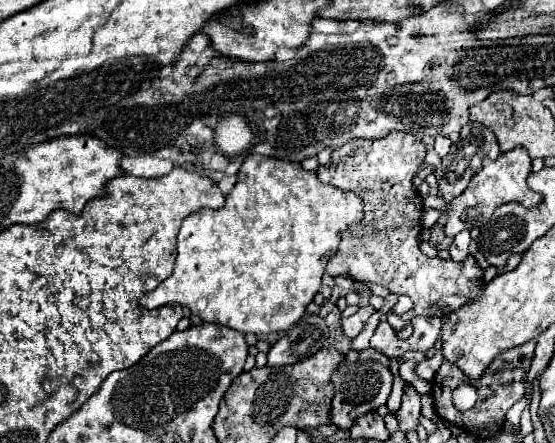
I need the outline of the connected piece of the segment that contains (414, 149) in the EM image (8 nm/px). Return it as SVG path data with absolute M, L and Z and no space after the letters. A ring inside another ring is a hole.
M391 131L387 137L375 139L375 141L363 141L363 139L351 139L343 147L335 149L331 153L331 161L327 165L321 165L317 169L317 177L323 183L335 185L343 191L353 191L355 195L361 197L363 201L363 219L357 225L347 227L347 231L341 233L341 243L337 253L331 257L331 261L325 267L325 273L335 277L335 275L349 275L355 281L371 281L387 287L391 293L405 293L413 301L413 309L401 317L389 319L391 327L395 331L401 331L405 325L411 323L411 317L415 315L441 315L439 311L433 311L433 305L437 303L439 297L443 295L467 295L471 301L479 297L483 291L477 287L477 279L483 277L483 269L475 263L473 257L467 257L463 263L455 263L453 259L439 259L438 257L425 257L419 249L419 231L421 231L421 215L423 215L423 199L421 195L413 189L413 177L419 169L419 165L425 159L425 145L415 139L411 133L403 131Z

